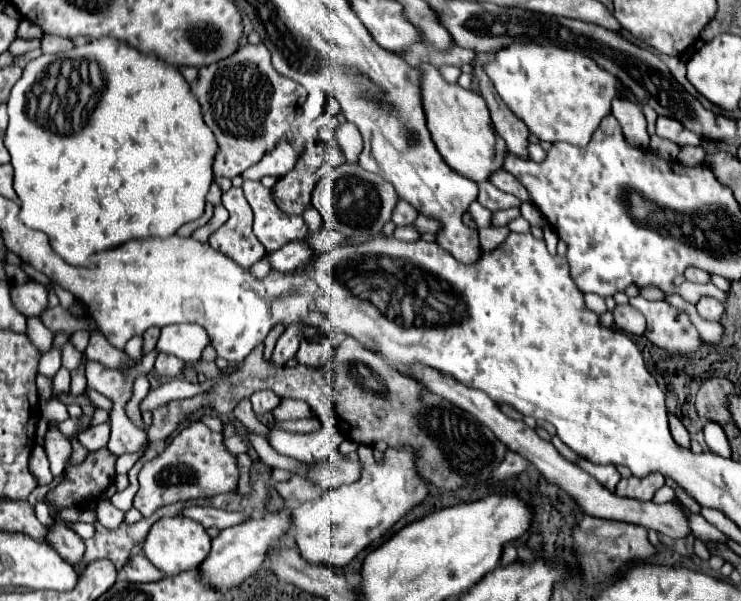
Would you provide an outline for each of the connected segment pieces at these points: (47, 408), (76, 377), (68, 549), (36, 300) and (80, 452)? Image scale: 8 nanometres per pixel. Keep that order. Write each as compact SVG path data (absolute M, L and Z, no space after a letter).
M51 399L47 404L41 407L41 415L48 422L52 420L62 422L69 417L66 405L58 399Z
M83 355L81 365L71 371L71 395L81 395L87 387L87 383L85 383L85 365L87 365L87 357Z
M65 521L55 523L55 527L49 531L49 545L71 565L77 565L85 553L83 539L71 529L67 529Z
M33 279L11 287L11 301L23 317L41 317L41 313L49 307L47 289Z
M75 435L75 437L71 437L71 455L69 455L69 459L67 459L67 465L65 465L65 467L73 467L73 465L83 463L83 461L85 461L85 457L87 457L87 453L89 453L89 451L79 443L77 435Z

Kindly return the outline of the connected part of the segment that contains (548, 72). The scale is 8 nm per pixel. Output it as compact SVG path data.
M511 43L497 51L495 59L483 65L483 71L495 85L503 103L533 135L549 143L567 141L585 147L601 119L611 113L611 101L617 97L615 75L597 67L593 59L561 47Z

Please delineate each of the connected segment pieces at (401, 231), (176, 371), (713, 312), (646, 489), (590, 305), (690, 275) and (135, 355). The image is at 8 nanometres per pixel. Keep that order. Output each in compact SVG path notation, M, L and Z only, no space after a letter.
M409 225L409 227L397 227L393 237L399 241L417 241L417 239L421 239L421 233L413 225Z
M159 353L157 355L157 361L155 361L155 371L161 375L161 377L179 377L181 371L183 371L185 363L173 355L167 355L167 353Z
M701 297L699 303L697 303L697 311L703 319L707 321L719 321L721 315L725 313L725 307L719 299L713 299L713 297Z
M651 473L647 477L629 477L629 479L621 479L617 483L617 491L615 495L619 497L631 497L631 499L639 499L639 501L651 501L655 491L661 489L665 485L665 477Z
M587 293L584 295L584 299L588 309L591 309L598 314L602 314L607 311L604 299L602 299L598 295Z
M687 267L685 269L685 279L687 281L693 281L693 283L709 283L711 275L707 271L701 271L697 267Z
M143 337L129 339L129 343L125 345L125 351L135 363L141 363L141 359L143 359Z

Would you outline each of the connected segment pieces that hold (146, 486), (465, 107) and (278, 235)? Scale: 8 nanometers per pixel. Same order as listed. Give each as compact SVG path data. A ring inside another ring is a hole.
M189 421L155 459L147 461L141 467L139 491L135 495L133 507L137 507L143 517L149 517L155 509L163 505L233 491L237 487L237 481L239 481L239 471L235 455L231 455L223 447L223 435L213 433L201 421Z
M425 63L419 67L423 71L423 103L425 103L425 115L427 115L427 127L431 131L433 143L437 145L443 161L455 169L459 175L481 183L487 181L495 171L503 167L507 147L501 137L497 137L495 127L491 123L491 115L487 109L487 103L481 95L449 83L441 81L439 69Z
M245 181L243 191L255 217L253 233L267 253L281 249L293 239L305 239L309 235L309 227L301 215L291 215L279 209L273 189L263 187L259 181Z

